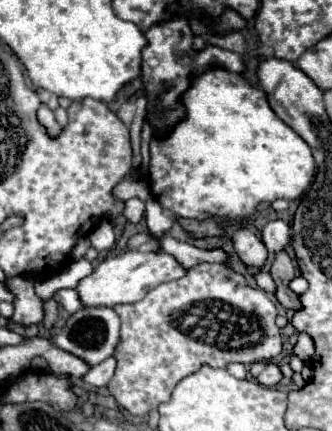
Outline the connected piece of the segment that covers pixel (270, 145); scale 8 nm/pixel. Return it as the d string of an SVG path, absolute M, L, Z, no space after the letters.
M210 68L210 70L206 70L206 74L200 74L198 78L194 78L194 82L190 82L190 90L186 90L186 98L182 98L182 102L186 102L186 122L178 122L178 126L174 126L174 130L170 130L170 138L152 138L150 140L150 166L148 166L146 182L154 194L154 198L162 204L162 208L170 210L172 214L176 214L180 218L194 218L194 220L206 220L206 218L214 218L214 216L248 218L254 214L254 210L260 202L274 202L278 198L294 200L294 198L300 198L308 190L308 186L316 174L316 162L312 158L310 146L274 114L274 110L270 108L270 104L266 100L266 92L250 86L242 74L234 74L234 72L228 72L222 68Z

